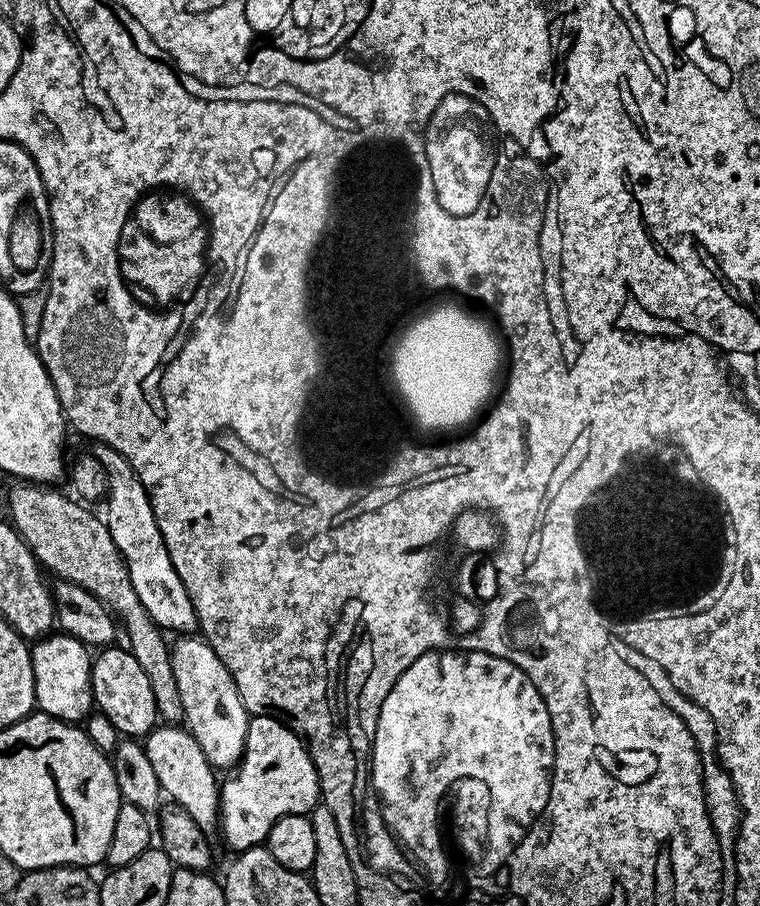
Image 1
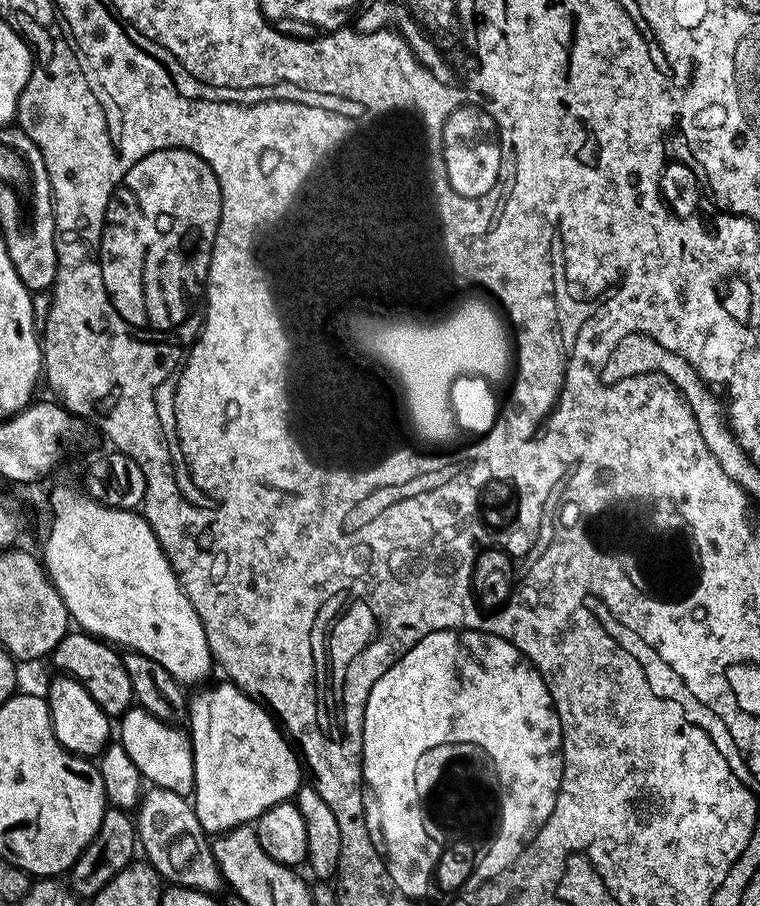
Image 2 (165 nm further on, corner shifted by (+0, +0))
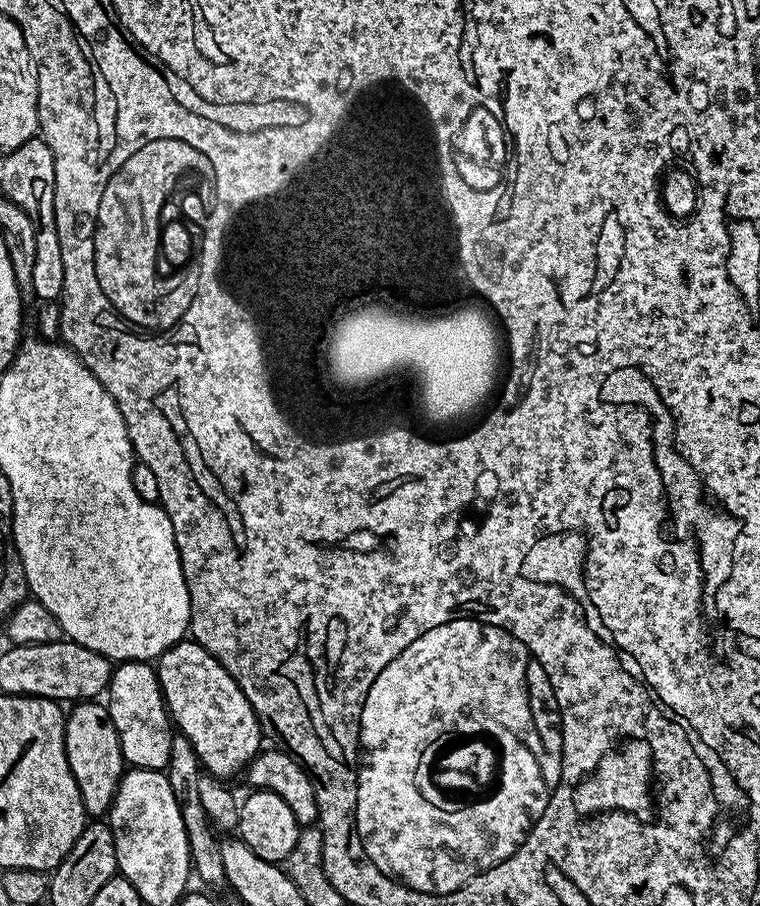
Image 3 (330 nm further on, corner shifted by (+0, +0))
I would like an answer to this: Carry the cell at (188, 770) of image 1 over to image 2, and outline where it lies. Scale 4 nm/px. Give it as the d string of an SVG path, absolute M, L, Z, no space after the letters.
M139 706L129 708L123 716L119 717L118 724L120 724L118 743L126 750L126 754L130 754L130 762L138 766L141 777L149 785L174 790L174 794L179 796L192 796L194 758L192 741L187 731L164 723Z

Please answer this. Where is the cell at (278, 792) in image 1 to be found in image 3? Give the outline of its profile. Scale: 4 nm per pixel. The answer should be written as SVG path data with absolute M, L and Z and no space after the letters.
M191 638L163 652L155 669L169 717L191 742L203 771L219 778L241 775L262 751L262 729L236 679Z

